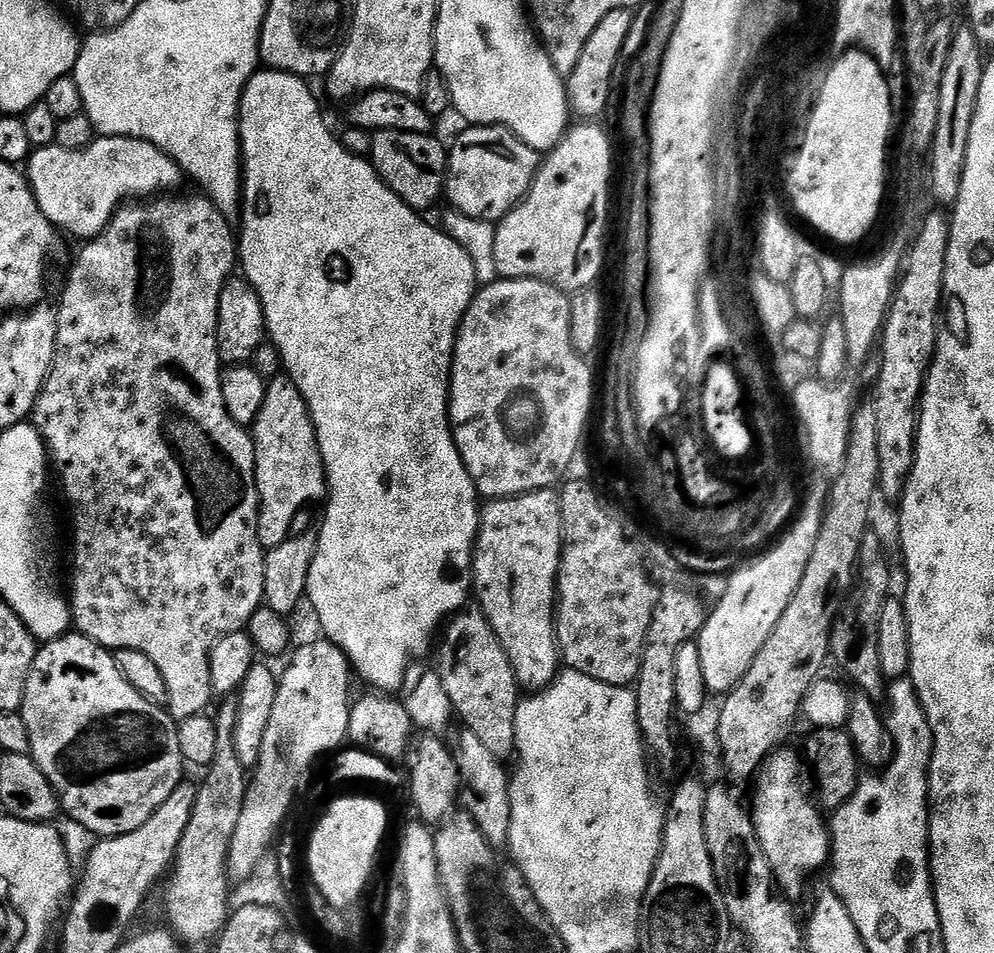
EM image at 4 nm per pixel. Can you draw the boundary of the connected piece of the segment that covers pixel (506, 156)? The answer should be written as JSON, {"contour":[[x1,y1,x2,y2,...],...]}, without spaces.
{"contour":[[468,126,465,132,448,148,448,175,444,178,446,200,451,207,470,218,499,222,520,205,532,188,542,163,541,153,535,152,526,142,522,142,507,128,499,126]]}

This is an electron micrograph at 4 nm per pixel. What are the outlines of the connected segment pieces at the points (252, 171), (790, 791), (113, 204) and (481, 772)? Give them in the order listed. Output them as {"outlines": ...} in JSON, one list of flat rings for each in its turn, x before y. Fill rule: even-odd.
{"outlines":[[[260,70,257,71,256,75,249,78,248,84,244,87,244,92,240,96,240,158,242,161,244,194,242,197,242,227,238,232,238,264,241,269,244,267,244,272,242,272,243,279,247,280,248,285,256,291,256,297,262,302,264,326,267,335,270,337,271,344,280,352,280,362,283,371,292,379,294,386,298,386,298,390,310,410,312,425,316,431,318,446,324,459,324,475,328,478,328,491,326,493,328,509,324,512,324,525,318,528,316,553,308,575,307,603,312,603,312,608,316,611,317,618,320,619,320,628,324,631,321,633,331,640,333,644,337,644,348,655,348,662,353,673,359,679,361,676,372,687,369,689,375,690,377,693,396,694,400,687,402,687,401,689,405,687,404,667,407,666,408,659,411,656,426,655,428,647,430,647,430,652,434,644,434,637,441,631,442,625,467,605,464,603,470,600,470,593,473,591,472,554,476,550,476,535,480,533,480,509,482,504,478,499,474,482,462,462,462,454,452,437,452,425,448,418,448,397,452,386,452,355,456,349,456,336,460,333,460,324,464,320,464,316,472,304,472,299,476,297,478,291,476,271,474,270,474,262,470,262,470,254,466,254,466,250,462,250,462,246,458,246,458,242,451,240,437,225,435,228,434,225,427,224,424,221,425,217,417,212,416,209,406,206,406,202,402,202,402,198,398,198,398,194,394,194,386,187,384,179,376,173,375,168,372,167,365,157,350,154,342,147,337,133,335,131,332,133,328,129,328,124,324,121,323,114,320,113,320,104,316,101,315,94,304,84,307,83,301,77,292,76,288,72]],[[781,746,765,760,760,767,756,784,756,797,753,798,750,815,756,825,756,837,760,840,762,850,776,875,777,885,785,897,797,898,804,892,804,879,808,872,816,872,829,863,832,854,832,837,829,825,823,820,821,809,808,797,808,788,804,785,804,764,800,756,789,746]],[[100,136,78,150,55,146,35,149,26,161,26,175,42,214,46,214,48,221,56,225,61,233,69,232,77,236,80,242,90,241,102,234,104,227,116,217,116,211,123,208,126,202,136,202,141,198,152,198,179,189,176,187,182,181,179,166,166,153,158,150,158,146,125,136]],[[461,731,460,741,454,744,454,755,458,774,460,775,460,800,462,801,463,811,482,830,486,842,492,847,500,850,507,845,508,835,510,834,510,772,504,769,505,765,472,732]]]}

